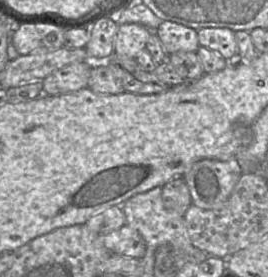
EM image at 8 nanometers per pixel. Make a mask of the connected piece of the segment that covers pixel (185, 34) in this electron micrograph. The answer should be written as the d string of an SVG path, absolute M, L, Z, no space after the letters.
M163 20L153 32L160 38L168 56L178 51L196 52L200 47L197 30L176 22Z

